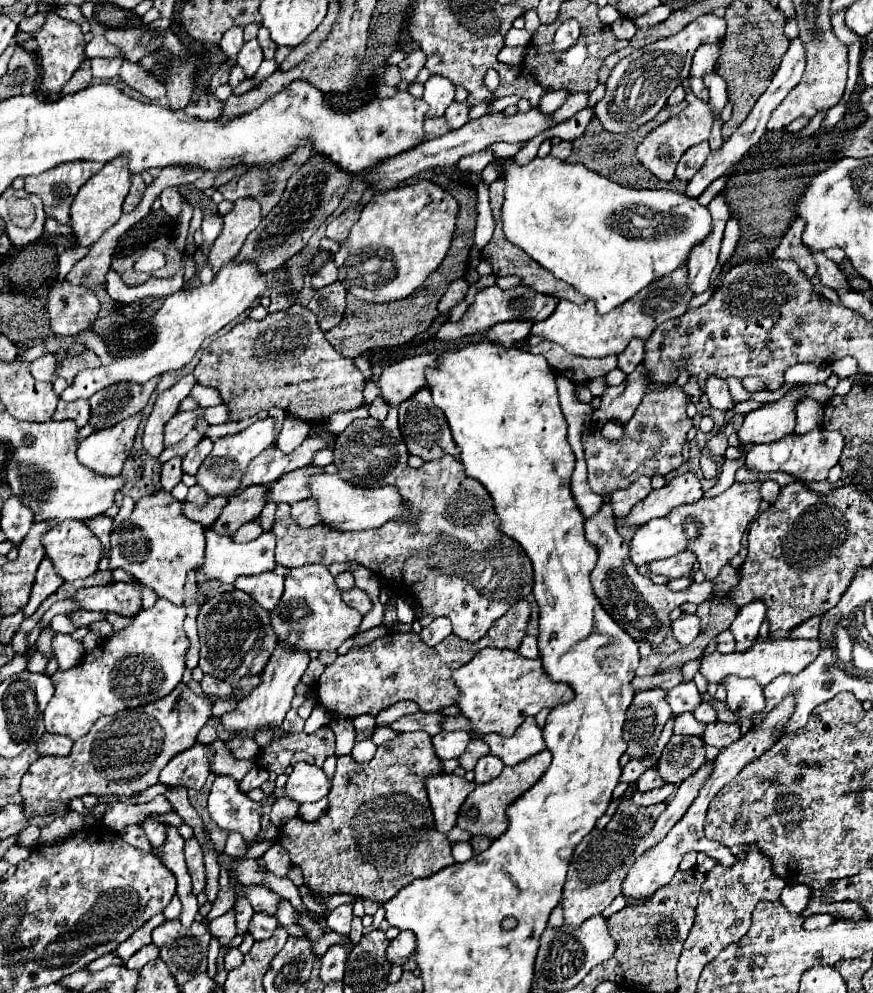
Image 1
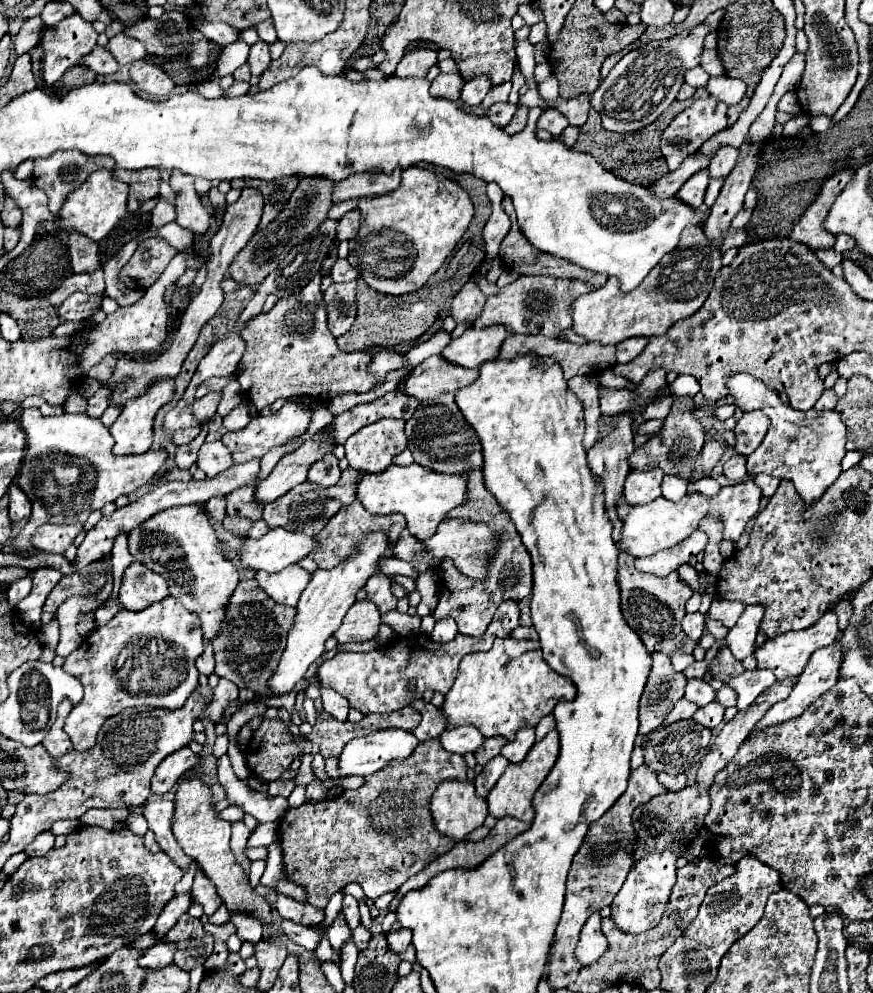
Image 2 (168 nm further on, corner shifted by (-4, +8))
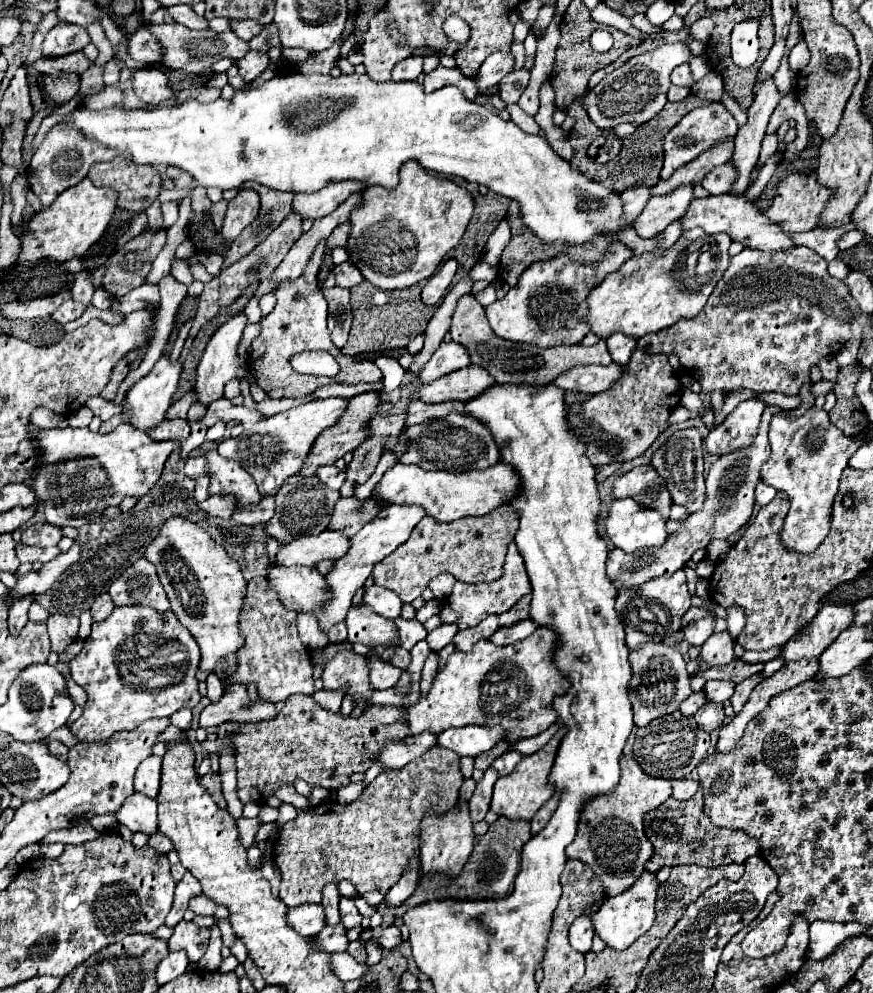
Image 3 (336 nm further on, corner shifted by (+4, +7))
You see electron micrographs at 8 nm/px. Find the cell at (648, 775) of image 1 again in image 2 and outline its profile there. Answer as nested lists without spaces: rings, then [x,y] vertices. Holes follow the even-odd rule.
[[[659,773],[659,783],[661,783],[663,787],[667,787],[669,791],[681,791],[683,787],[687,787],[687,777],[685,777],[685,775]]]

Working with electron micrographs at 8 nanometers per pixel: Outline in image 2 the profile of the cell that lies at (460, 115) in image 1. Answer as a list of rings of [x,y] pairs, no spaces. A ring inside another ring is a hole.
[[[475,77],[475,79],[471,79],[471,81],[465,83],[463,93],[461,93],[461,101],[465,105],[475,107],[475,105],[479,105],[485,99],[485,95],[489,93],[491,87],[493,85],[491,85],[491,79],[489,77]]]

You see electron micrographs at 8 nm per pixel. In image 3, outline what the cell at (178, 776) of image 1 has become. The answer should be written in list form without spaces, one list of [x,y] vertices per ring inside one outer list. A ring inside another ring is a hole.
[[[151,756],[141,762],[139,770],[135,772],[135,790],[157,798],[159,794],[159,782],[161,782],[161,756]]]

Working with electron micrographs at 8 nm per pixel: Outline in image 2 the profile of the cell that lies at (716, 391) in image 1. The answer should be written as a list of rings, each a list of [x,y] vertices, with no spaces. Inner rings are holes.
[[[737,373],[735,377],[729,377],[727,381],[731,395],[737,401],[737,407],[743,412],[761,409],[769,419],[769,433],[763,439],[763,443],[747,457],[747,471],[751,475],[767,473],[777,479],[789,479],[799,497],[813,505],[819,497],[823,497],[825,489],[835,483],[835,479],[841,475],[841,461],[845,457],[845,423],[839,419],[837,411],[797,411],[791,409],[791,405],[785,405],[779,395],[773,393],[767,385],[763,385],[757,377]]]

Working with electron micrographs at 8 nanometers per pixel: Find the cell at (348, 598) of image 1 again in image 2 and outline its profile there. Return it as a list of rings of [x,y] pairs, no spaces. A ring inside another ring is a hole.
[[[381,573],[373,575],[367,581],[365,591],[367,591],[367,601],[375,603],[381,613],[389,613],[397,607],[397,599],[391,593],[391,579],[387,575],[381,575]]]

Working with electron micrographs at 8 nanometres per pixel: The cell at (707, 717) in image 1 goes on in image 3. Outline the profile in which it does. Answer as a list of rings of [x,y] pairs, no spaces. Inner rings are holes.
[[[755,674],[755,676],[751,676],[751,678],[747,678],[747,680],[743,680],[743,682],[739,682],[739,684],[735,686],[735,694],[729,698],[729,702],[731,702],[731,706],[733,706],[735,712],[739,712],[739,710],[743,708],[743,704],[747,702],[751,690],[753,690],[761,680],[763,680],[763,678],[761,678],[759,674]]]

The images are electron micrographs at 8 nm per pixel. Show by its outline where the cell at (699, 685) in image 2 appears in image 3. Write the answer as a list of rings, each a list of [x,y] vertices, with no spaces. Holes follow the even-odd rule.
[[[709,680],[703,688],[703,694],[707,698],[707,702],[727,702],[733,694],[735,684],[727,682],[727,680]]]

